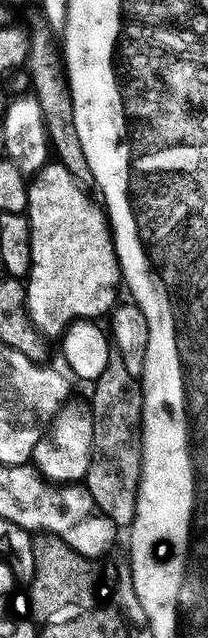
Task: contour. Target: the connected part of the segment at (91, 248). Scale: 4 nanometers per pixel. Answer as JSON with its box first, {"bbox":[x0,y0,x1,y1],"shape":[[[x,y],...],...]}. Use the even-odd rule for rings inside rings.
{"bbox":[25,160,122,340],"shape":[[[49,160],[44,167],[36,175],[31,178],[28,183],[29,188],[29,204],[27,207],[27,217],[29,219],[29,227],[31,228],[31,268],[29,276],[25,282],[25,306],[29,309],[29,318],[33,321],[33,326],[49,340],[60,339],[64,331],[75,321],[81,319],[100,319],[102,316],[108,315],[113,307],[118,305],[117,286],[122,285],[121,265],[117,262],[117,253],[113,247],[113,231],[109,228],[109,220],[103,209],[102,203],[96,197],[92,198],[88,194],[86,187],[65,167],[61,162]]]}

